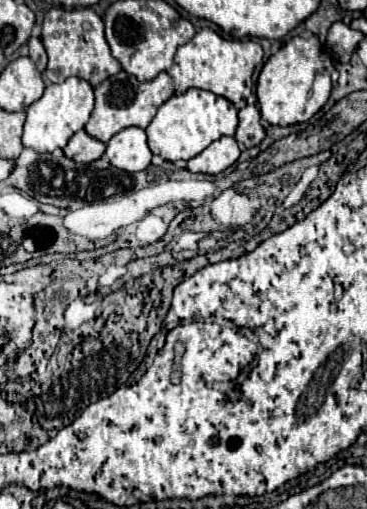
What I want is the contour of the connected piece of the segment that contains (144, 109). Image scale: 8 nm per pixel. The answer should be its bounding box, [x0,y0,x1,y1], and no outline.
[84,71,174,143]

